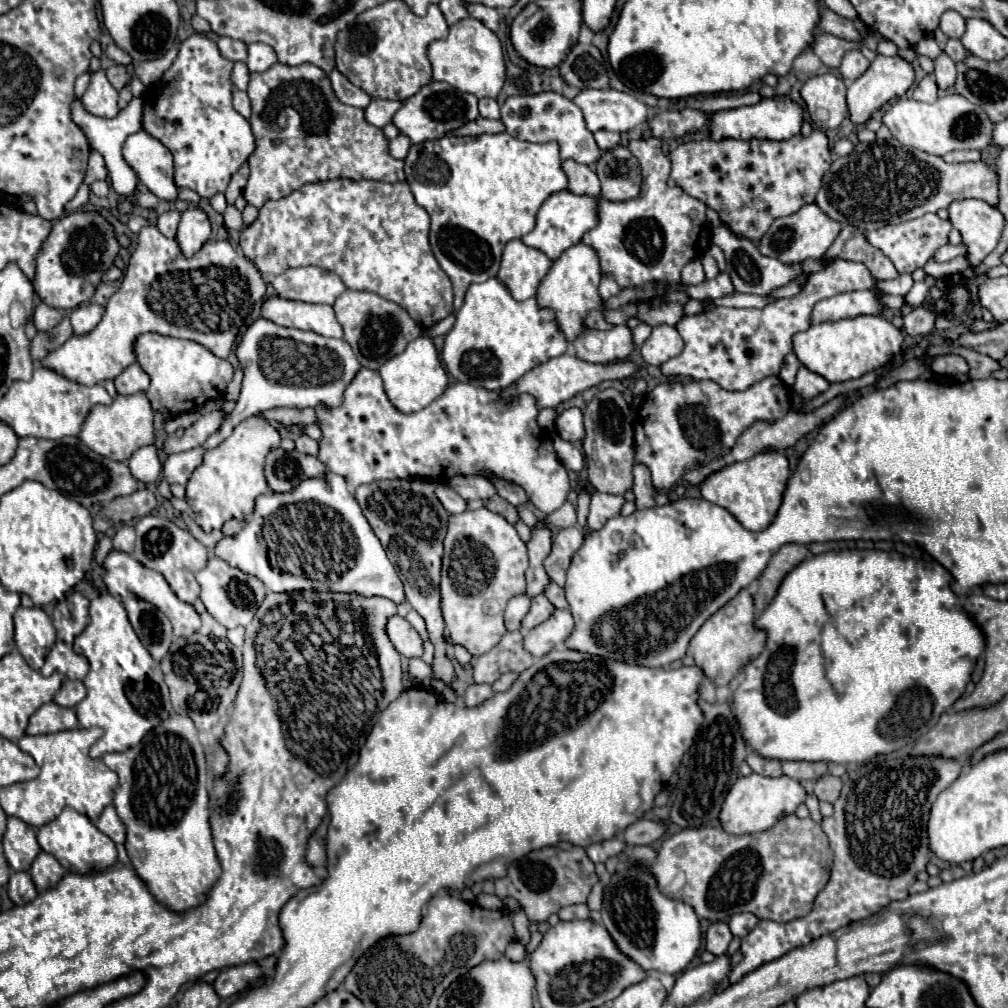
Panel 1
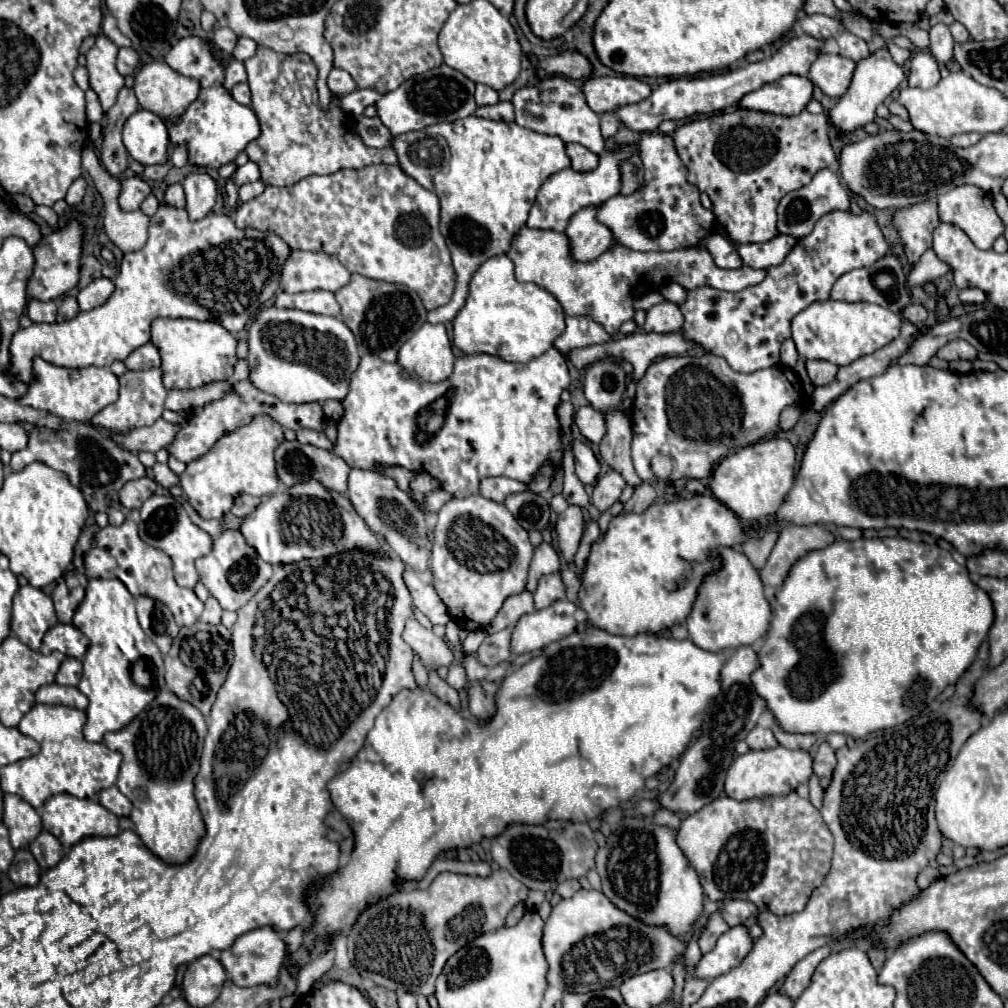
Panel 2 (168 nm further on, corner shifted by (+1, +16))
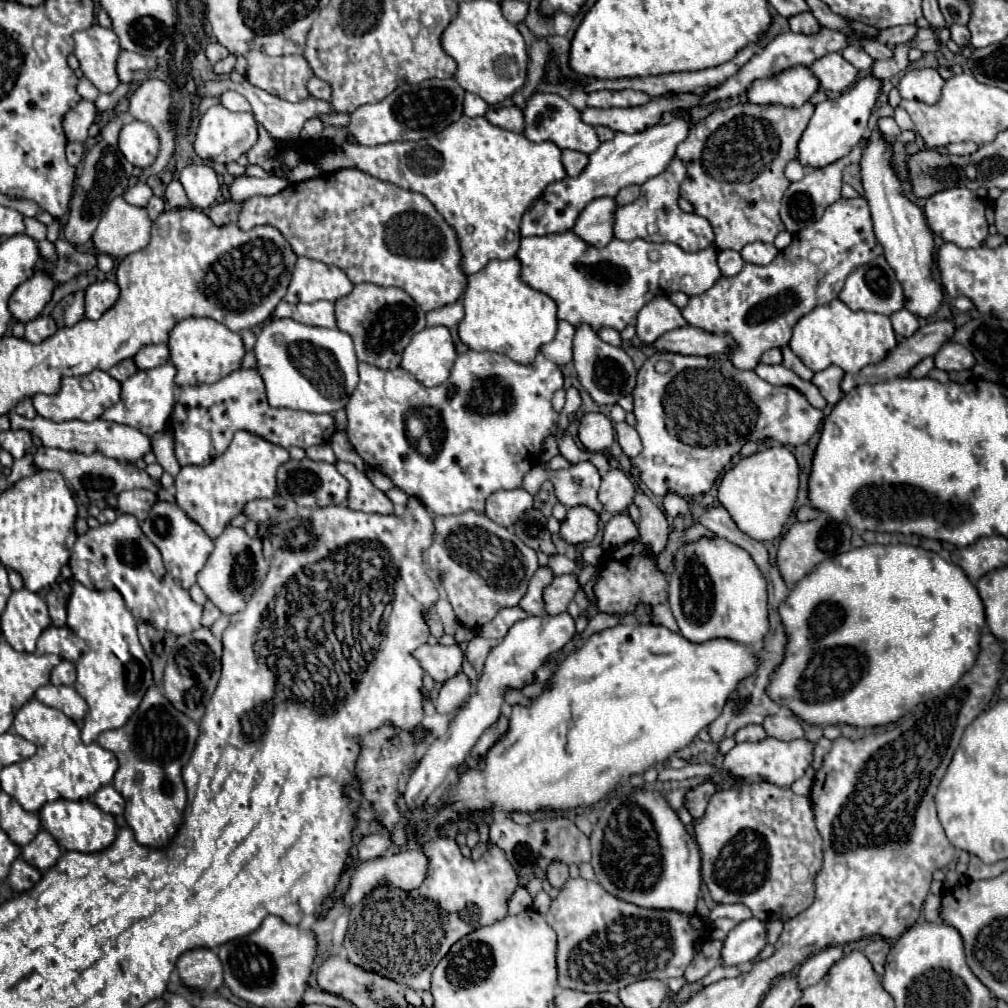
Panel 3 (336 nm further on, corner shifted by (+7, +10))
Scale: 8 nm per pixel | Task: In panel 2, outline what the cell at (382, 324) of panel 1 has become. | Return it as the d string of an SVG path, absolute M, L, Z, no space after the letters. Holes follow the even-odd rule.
M353 274L351 284L335 292L335 298L341 306L341 320L355 334L359 352L373 354L385 362L395 362L401 344L411 338L427 318L427 310L421 304L419 296L407 286L363 278L361 274Z

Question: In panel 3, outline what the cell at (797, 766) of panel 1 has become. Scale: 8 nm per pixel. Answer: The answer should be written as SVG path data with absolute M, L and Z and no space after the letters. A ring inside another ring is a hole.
M781 712L781 714L765 718L763 728L765 728L765 732L769 736L773 736L777 740L785 740L785 742L803 736L801 722L793 714L789 714L789 712Z

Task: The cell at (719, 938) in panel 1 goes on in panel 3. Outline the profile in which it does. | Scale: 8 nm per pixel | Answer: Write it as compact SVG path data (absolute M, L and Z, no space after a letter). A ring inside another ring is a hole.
M707 940L701 948L701 952L695 956L695 960L687 966L685 970L685 980L691 982L699 982L701 978L705 978L717 964L721 958L721 942L719 940Z

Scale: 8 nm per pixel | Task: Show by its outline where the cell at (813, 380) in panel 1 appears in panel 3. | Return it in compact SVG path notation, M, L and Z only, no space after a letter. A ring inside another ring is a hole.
M829 366L827 370L821 370L813 376L813 384L819 388L819 392L823 394L823 398L827 400L829 406L837 404L841 400L841 378L845 376L845 372L837 366Z

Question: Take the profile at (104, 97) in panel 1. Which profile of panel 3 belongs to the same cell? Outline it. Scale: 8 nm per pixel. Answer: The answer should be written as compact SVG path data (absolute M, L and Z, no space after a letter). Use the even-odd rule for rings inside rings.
M93 24L87 30L75 32L73 40L75 56L81 62L81 72L85 74L85 78L89 78L99 92L113 92L119 84L115 72L115 62L121 52L117 34L111 28Z

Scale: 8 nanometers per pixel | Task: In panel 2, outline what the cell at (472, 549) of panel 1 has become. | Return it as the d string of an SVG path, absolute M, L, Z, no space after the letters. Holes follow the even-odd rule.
M481 494L467 498L453 498L439 510L439 522L433 532L433 558L431 558L431 586L437 590L439 598L447 606L451 618L465 630L487 628L507 596L519 594L527 582L527 568L533 556L533 546L525 528L511 516L503 504L483 498Z

